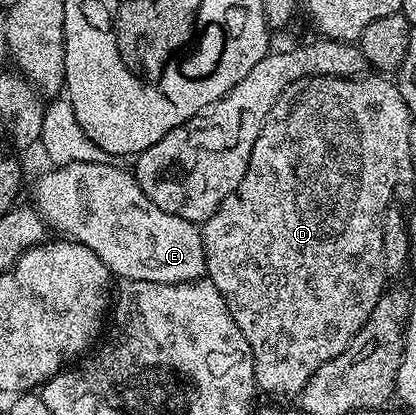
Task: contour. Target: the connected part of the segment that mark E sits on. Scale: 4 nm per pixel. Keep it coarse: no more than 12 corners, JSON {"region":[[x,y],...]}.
{"region":[[111,163],[52,166],[30,206],[119,279],[193,283],[200,228]]}

